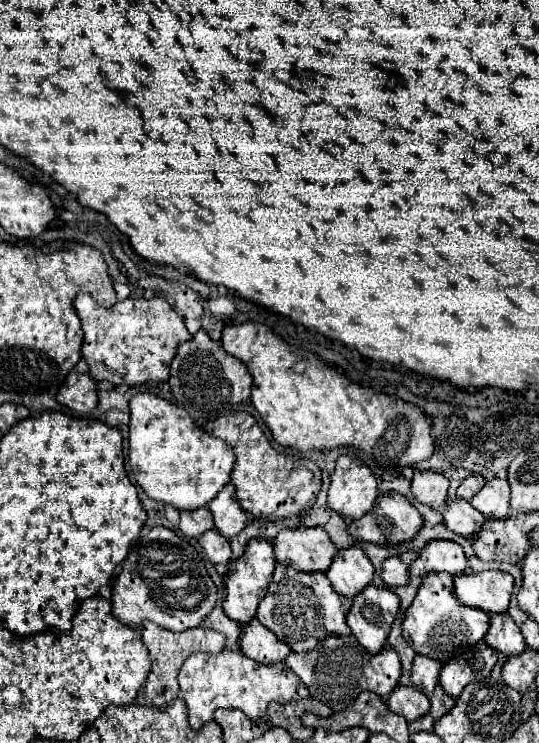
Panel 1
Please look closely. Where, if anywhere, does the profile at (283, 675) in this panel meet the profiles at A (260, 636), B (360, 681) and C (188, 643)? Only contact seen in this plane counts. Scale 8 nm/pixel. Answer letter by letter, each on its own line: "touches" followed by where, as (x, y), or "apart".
A: touches (257, 660)
B: touches (293, 671)
C: touches (201, 652)

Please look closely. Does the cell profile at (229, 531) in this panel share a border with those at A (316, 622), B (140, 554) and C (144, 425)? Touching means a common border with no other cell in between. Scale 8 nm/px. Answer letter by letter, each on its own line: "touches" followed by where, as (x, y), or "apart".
A: apart
B: apart
C: touches (217, 493)

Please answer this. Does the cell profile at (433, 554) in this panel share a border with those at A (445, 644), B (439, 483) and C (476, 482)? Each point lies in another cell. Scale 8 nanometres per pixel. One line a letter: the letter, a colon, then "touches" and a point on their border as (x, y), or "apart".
A: touches (438, 571)
B: apart
C: apart

